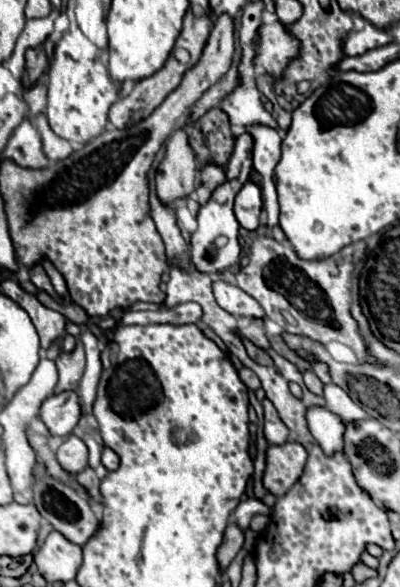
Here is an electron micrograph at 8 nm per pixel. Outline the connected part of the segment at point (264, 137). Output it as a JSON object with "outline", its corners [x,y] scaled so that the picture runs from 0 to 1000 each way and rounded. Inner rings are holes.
{"outline":[[[623,213],[608,223],[633,233],[633,284],[658,298],[668,325],[668,319],[688,319],[683,295],[703,271],[703,233],[668,213]]]}

